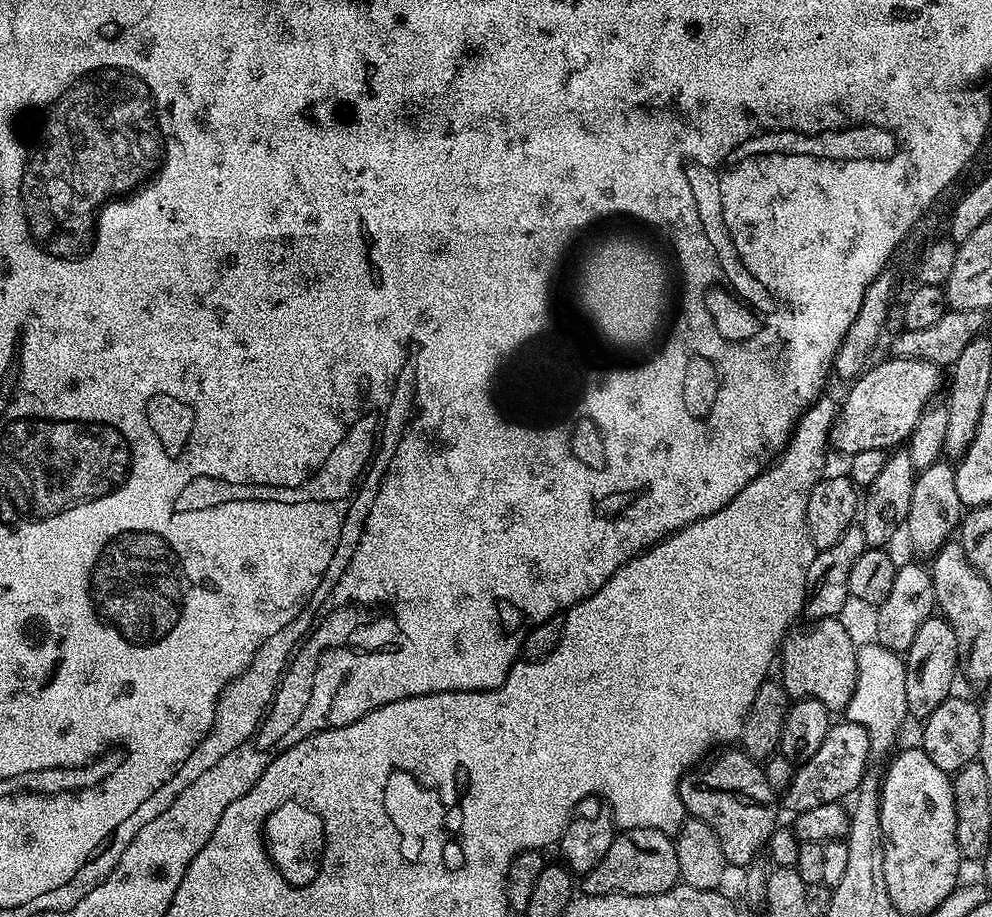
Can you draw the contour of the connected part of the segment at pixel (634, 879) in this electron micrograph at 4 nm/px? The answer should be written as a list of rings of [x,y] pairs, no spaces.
[[[625,828],[614,838],[610,850],[606,850],[606,858],[587,872],[583,880],[585,896],[605,896],[615,892],[627,896],[662,894],[681,883],[676,841],[662,830]]]

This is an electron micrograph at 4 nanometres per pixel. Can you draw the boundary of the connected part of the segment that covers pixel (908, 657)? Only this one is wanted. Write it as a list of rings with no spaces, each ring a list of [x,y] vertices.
[[[939,614],[929,616],[922,626],[918,626],[918,634],[914,634],[914,642],[910,642],[907,652],[903,653],[906,672],[906,706],[908,716],[927,718],[942,706],[947,696],[953,695],[952,683],[958,676],[958,642],[954,638],[954,630],[950,622]]]

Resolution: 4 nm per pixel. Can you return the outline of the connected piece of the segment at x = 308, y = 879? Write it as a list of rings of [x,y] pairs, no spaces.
[[[288,800],[272,811],[264,822],[266,851],[269,860],[288,884],[300,887],[312,884],[320,872],[320,859],[324,853],[324,823],[307,803]]]

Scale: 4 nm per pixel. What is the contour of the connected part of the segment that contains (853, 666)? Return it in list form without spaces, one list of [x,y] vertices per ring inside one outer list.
[[[831,616],[825,620],[813,620],[805,623],[805,628],[797,627],[789,631],[784,637],[784,643],[778,652],[778,668],[780,664],[780,676],[784,688],[789,697],[807,698],[822,702],[829,710],[844,710],[854,693],[855,678],[858,674],[858,662],[856,661],[857,641],[852,641],[848,628],[843,624],[843,619]]]

